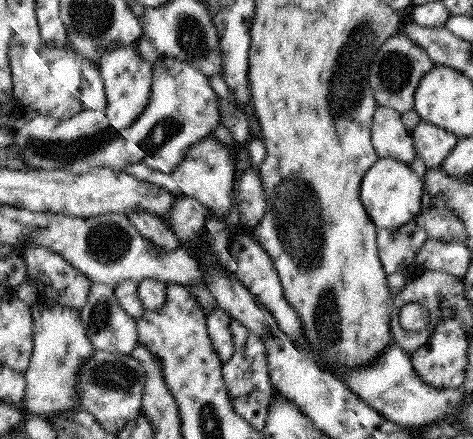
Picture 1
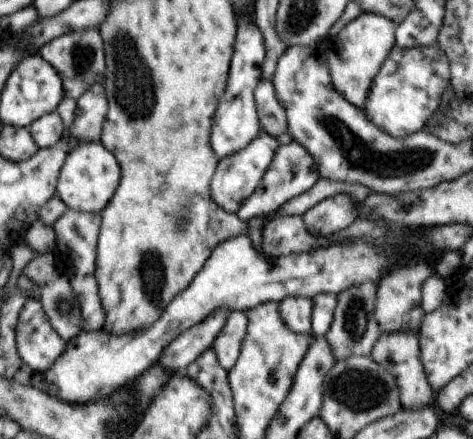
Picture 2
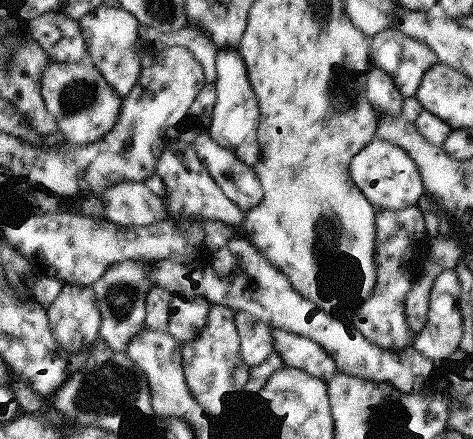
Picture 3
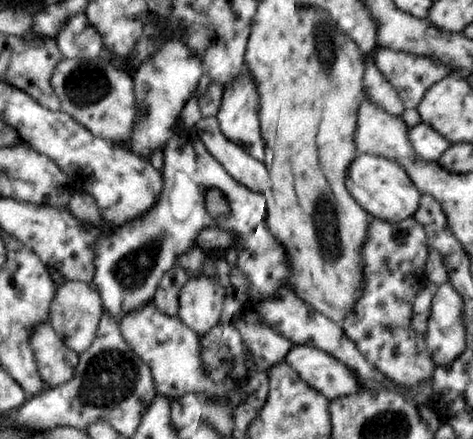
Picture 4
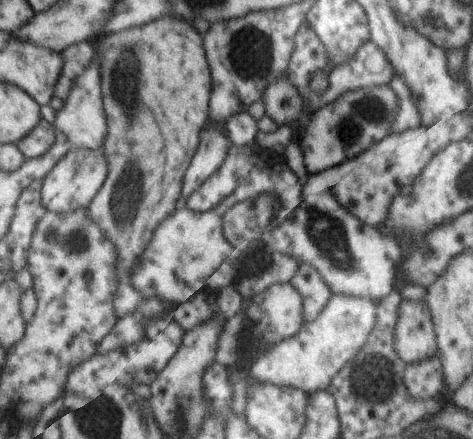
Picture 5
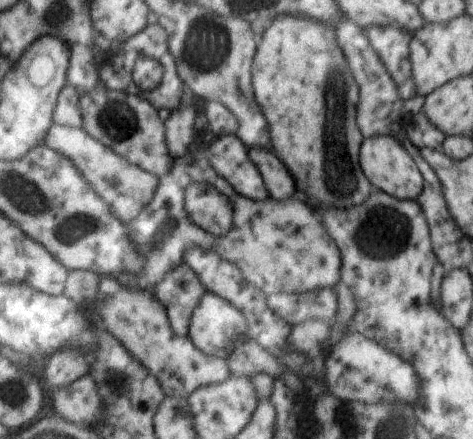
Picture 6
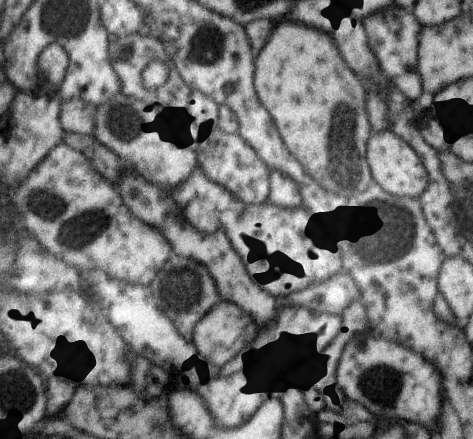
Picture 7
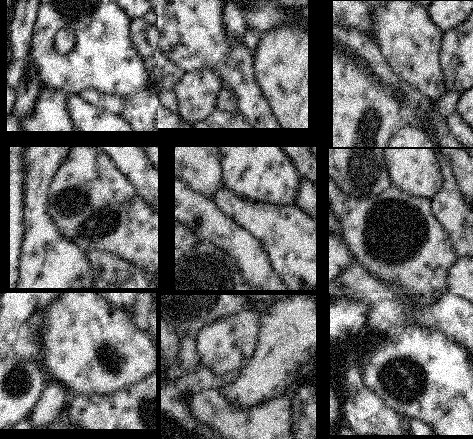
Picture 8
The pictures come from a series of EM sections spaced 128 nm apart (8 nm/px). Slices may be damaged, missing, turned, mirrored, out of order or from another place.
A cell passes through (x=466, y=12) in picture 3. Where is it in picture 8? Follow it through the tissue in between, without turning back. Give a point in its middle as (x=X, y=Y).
(x=449, y=7)

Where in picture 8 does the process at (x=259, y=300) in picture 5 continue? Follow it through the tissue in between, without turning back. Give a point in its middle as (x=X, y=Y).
(x=225, y=345)

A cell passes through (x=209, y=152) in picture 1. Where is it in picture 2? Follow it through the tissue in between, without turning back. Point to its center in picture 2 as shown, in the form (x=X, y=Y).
(x=292, y=171)

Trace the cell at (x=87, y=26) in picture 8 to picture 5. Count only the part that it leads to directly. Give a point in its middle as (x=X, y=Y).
(x=419, y=0)

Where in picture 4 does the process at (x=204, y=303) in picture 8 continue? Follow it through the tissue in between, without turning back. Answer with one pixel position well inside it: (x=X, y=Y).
(x=165, y=298)

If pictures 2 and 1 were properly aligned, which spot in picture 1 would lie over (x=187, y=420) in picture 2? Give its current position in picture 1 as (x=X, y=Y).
(x=274, y=408)

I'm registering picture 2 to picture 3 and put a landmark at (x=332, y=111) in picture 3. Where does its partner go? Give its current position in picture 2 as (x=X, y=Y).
(x=140, y=111)

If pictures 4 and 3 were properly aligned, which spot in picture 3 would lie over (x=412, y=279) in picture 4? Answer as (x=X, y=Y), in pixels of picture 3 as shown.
(x=414, y=266)

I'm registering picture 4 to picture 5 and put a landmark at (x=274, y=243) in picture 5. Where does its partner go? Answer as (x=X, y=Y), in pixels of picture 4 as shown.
(x=213, y=239)

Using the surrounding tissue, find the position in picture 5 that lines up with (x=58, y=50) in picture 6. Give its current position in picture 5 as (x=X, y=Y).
(x=401, y=59)

